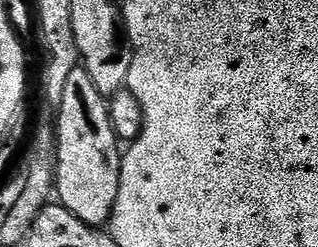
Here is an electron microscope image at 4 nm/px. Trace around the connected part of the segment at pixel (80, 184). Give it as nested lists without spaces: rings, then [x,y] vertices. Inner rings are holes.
[[[76,69],[64,84],[62,100],[57,107],[56,125],[56,198],[72,216],[84,224],[102,228],[116,213],[120,192],[123,151],[110,123],[107,95],[92,84],[92,76]]]

